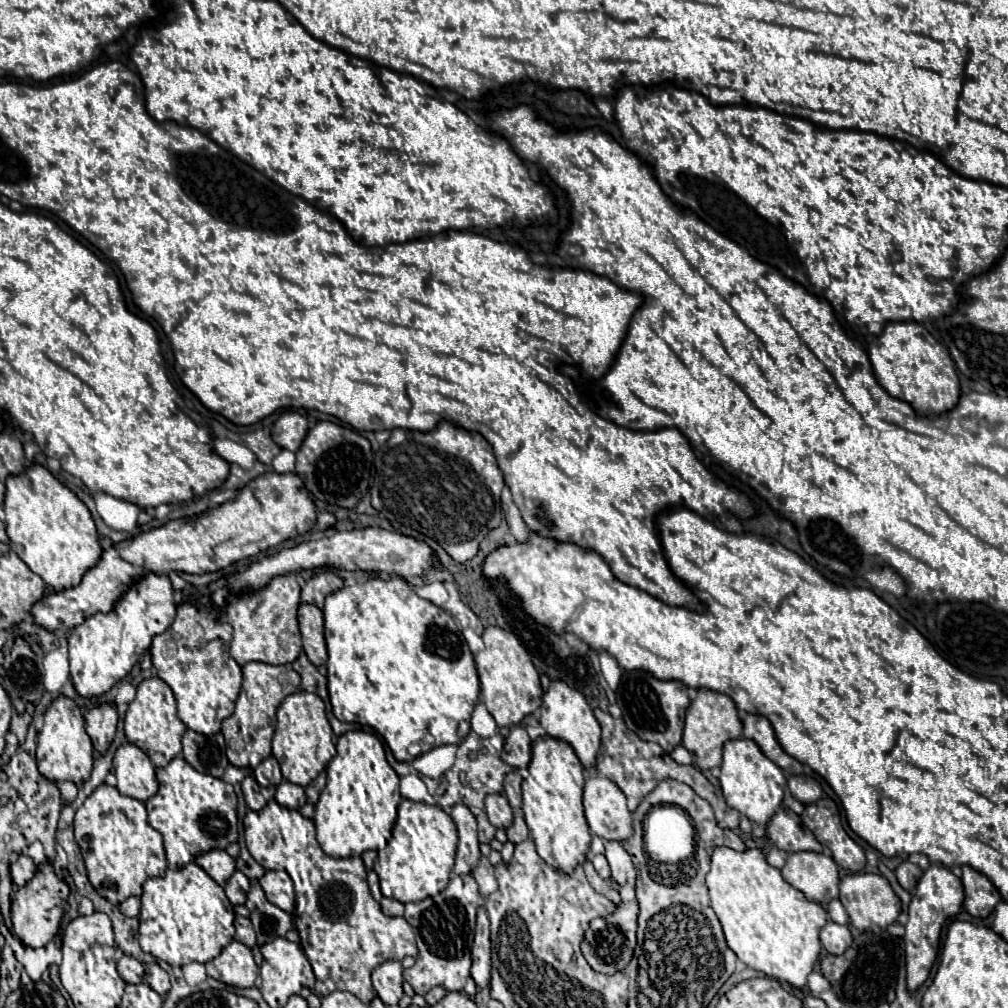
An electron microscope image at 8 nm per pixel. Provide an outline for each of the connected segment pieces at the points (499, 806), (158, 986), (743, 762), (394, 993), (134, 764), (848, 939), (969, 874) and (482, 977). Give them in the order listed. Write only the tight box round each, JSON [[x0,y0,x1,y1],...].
[[485,794,513,830],[145,963,171,996],[719,738,787,824],[373,960,403,1006],[113,742,159,802],[821,922,853,956],[963,866,1001,918],[471,908,491,988]]

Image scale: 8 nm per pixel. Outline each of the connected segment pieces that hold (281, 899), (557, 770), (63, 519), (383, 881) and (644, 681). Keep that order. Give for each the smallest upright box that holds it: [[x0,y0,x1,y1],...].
[[259,870,295,912],[523,736,591,876],[3,464,101,590],[375,800,457,904],[617,670,691,752]]

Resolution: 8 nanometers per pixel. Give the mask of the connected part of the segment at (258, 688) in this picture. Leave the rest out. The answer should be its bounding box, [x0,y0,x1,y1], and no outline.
[223,662,301,768]

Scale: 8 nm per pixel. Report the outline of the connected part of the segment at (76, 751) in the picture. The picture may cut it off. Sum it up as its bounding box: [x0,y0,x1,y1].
[37,696,93,786]

